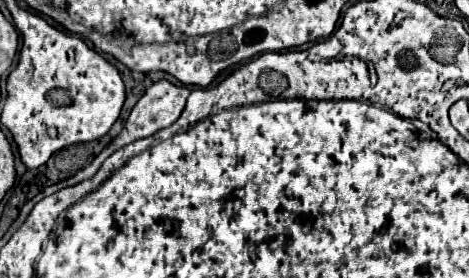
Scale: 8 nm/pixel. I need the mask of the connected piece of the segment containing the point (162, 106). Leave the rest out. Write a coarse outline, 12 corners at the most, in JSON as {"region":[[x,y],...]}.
{"region":[[153,83],[133,107],[123,131],[75,175],[91,179],[113,151],[179,119],[189,89]]}

